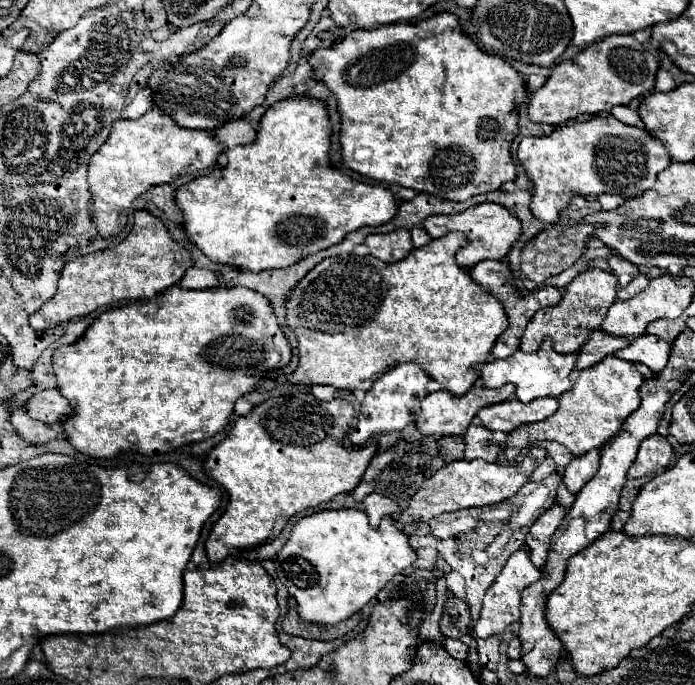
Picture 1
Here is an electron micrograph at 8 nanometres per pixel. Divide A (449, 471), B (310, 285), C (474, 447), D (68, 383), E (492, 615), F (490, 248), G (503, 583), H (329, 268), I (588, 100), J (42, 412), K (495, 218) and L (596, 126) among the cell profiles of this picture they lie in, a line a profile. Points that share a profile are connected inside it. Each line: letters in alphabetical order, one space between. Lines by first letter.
A
B H
C
D
E G
F K
I
J
L

